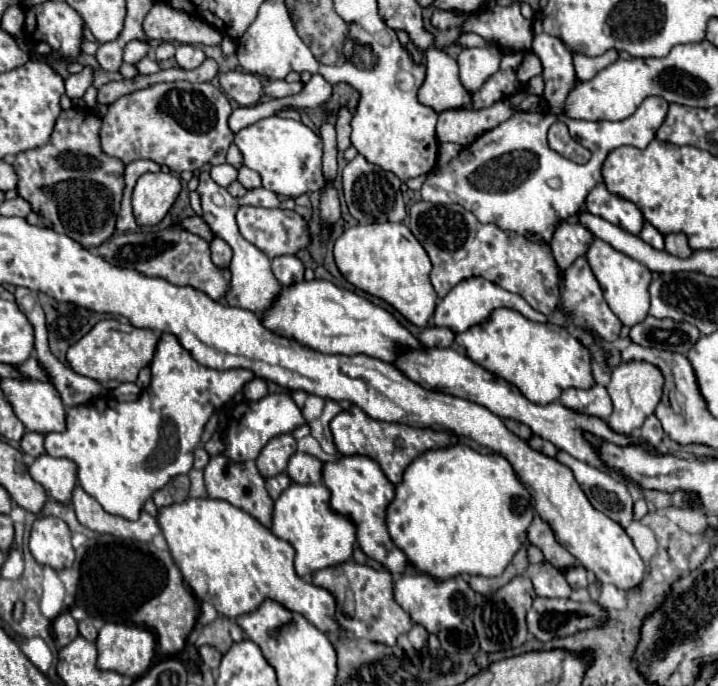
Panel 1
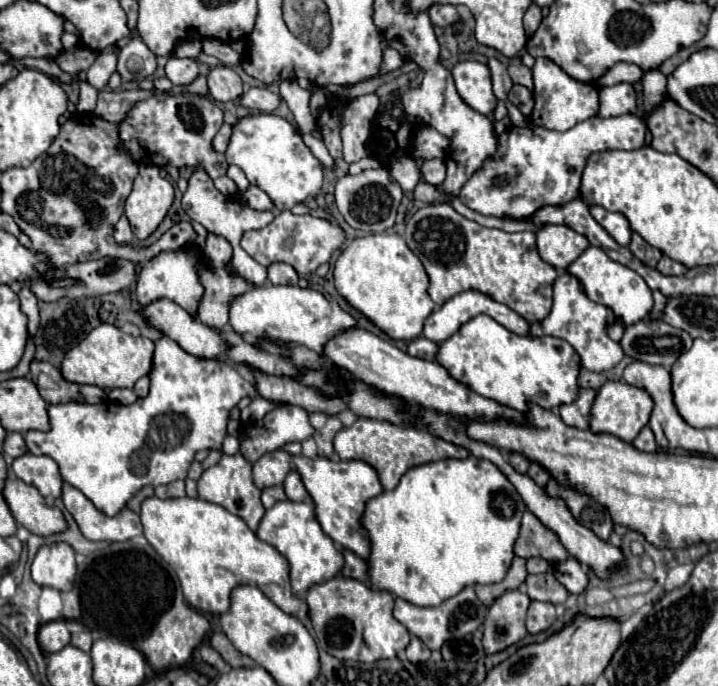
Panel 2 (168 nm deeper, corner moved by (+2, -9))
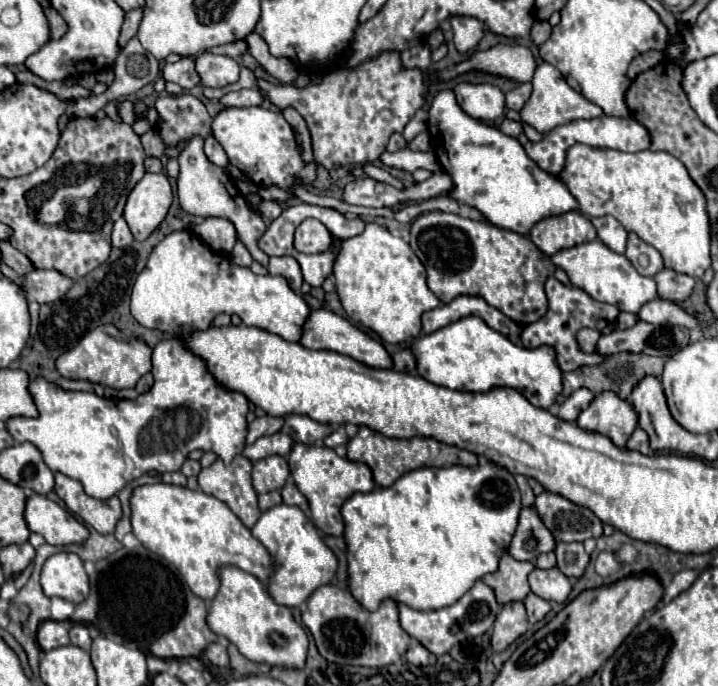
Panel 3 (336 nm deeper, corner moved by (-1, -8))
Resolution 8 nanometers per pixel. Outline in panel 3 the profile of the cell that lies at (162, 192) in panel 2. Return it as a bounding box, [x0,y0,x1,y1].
[124,174,172,240]

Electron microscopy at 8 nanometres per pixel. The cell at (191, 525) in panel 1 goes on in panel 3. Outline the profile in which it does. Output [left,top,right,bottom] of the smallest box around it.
[130,484,274,600]

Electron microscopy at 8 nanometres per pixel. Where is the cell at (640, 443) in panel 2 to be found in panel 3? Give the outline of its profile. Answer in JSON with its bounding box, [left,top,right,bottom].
[626,428,654,456]

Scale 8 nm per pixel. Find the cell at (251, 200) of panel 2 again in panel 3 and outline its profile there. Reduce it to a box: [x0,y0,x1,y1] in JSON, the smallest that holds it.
[258,200,282,220]

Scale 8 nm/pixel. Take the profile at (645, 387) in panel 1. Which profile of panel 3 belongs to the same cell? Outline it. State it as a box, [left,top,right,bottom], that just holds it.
[576,392,638,448]

